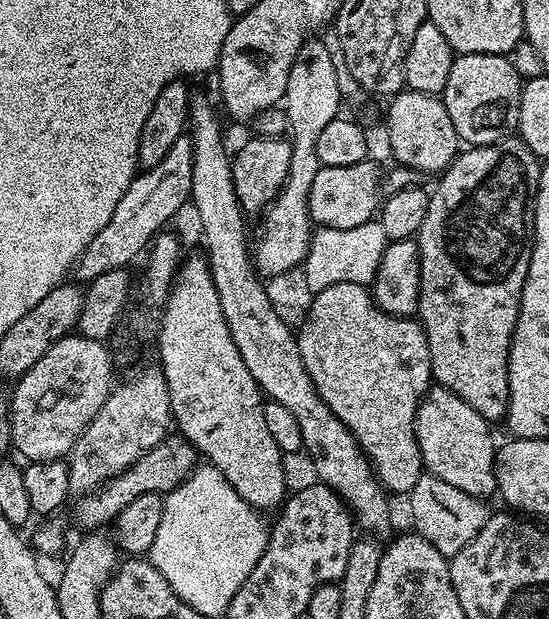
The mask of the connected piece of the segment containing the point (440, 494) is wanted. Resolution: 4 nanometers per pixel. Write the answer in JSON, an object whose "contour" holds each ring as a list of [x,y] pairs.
{"contour":[[[424,472],[421,479],[411,488],[409,494],[411,500],[411,521],[414,532],[427,539],[448,559],[455,557],[465,543],[469,543],[485,527],[489,516],[484,502],[473,495],[465,495],[465,491],[445,483],[445,479],[437,479],[432,473]]]}

